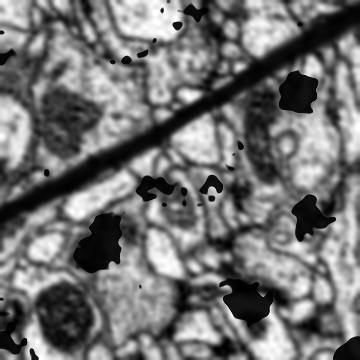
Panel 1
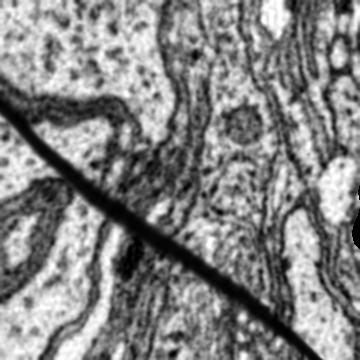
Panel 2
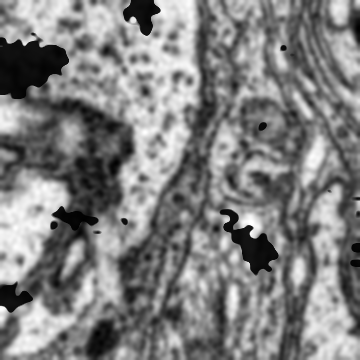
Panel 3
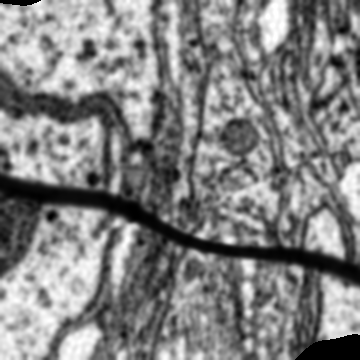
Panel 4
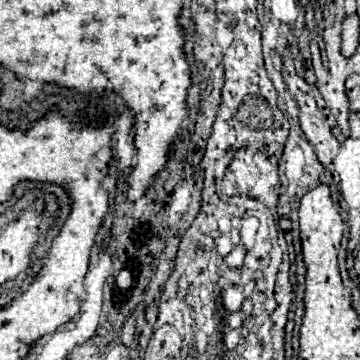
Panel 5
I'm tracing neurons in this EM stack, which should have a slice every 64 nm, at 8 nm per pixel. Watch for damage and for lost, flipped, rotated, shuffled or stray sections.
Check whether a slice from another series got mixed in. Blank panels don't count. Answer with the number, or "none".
1

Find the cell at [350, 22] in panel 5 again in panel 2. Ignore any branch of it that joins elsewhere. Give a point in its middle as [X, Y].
[339, 53]

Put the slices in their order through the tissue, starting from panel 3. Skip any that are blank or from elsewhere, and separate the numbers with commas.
3, 5, 2, 4

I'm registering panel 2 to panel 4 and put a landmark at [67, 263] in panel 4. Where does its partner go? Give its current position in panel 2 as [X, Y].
[63, 277]

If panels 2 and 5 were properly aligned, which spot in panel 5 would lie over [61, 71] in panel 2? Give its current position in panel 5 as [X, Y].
[68, 56]

